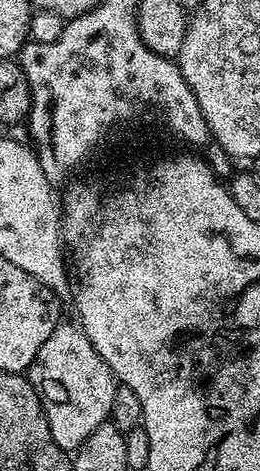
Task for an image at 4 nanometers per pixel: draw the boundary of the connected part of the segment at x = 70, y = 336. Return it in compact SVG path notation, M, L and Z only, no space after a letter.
M57 325L50 332L46 344L38 348L38 356L34 356L26 377L36 389L40 407L50 424L50 436L58 448L69 452L79 450L94 428L111 419L114 392L118 385L116 377L102 356L98 356L94 344L90 344L79 325Z

